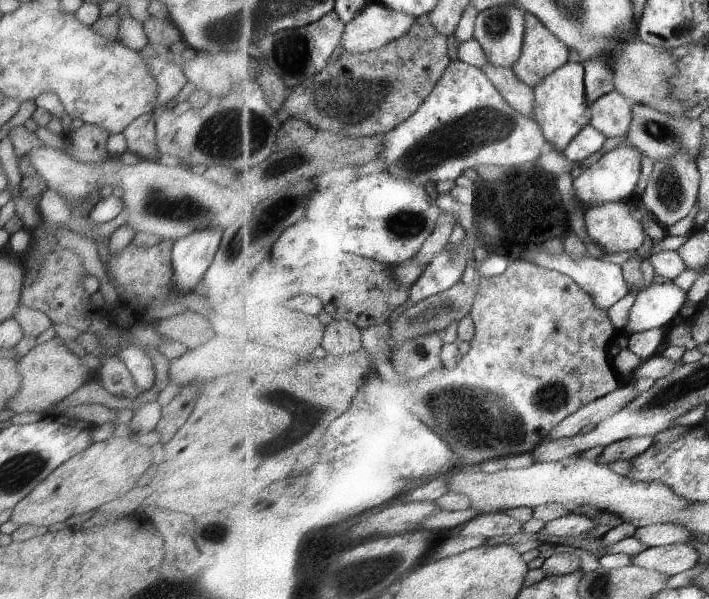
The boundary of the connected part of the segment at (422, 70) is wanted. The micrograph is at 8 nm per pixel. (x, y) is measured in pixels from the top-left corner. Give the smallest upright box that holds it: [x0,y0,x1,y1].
[280,19,452,138]

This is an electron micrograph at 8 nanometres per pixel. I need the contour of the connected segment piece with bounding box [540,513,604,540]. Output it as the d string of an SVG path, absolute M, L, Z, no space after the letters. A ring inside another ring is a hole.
M570 513L564 515L563 517L557 518L552 522L547 522L545 527L540 532L543 534L552 534L552 536L577 537L583 540L596 538L596 540L600 540L604 538L604 536L587 536L591 530L598 526L600 526L600 524L596 522L594 518L588 518L588 516Z

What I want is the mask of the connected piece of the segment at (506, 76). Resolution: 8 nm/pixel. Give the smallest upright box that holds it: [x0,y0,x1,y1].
[488,68,536,119]

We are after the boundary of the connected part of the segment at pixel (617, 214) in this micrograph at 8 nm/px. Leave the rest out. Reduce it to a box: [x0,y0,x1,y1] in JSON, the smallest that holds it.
[585,201,648,254]

